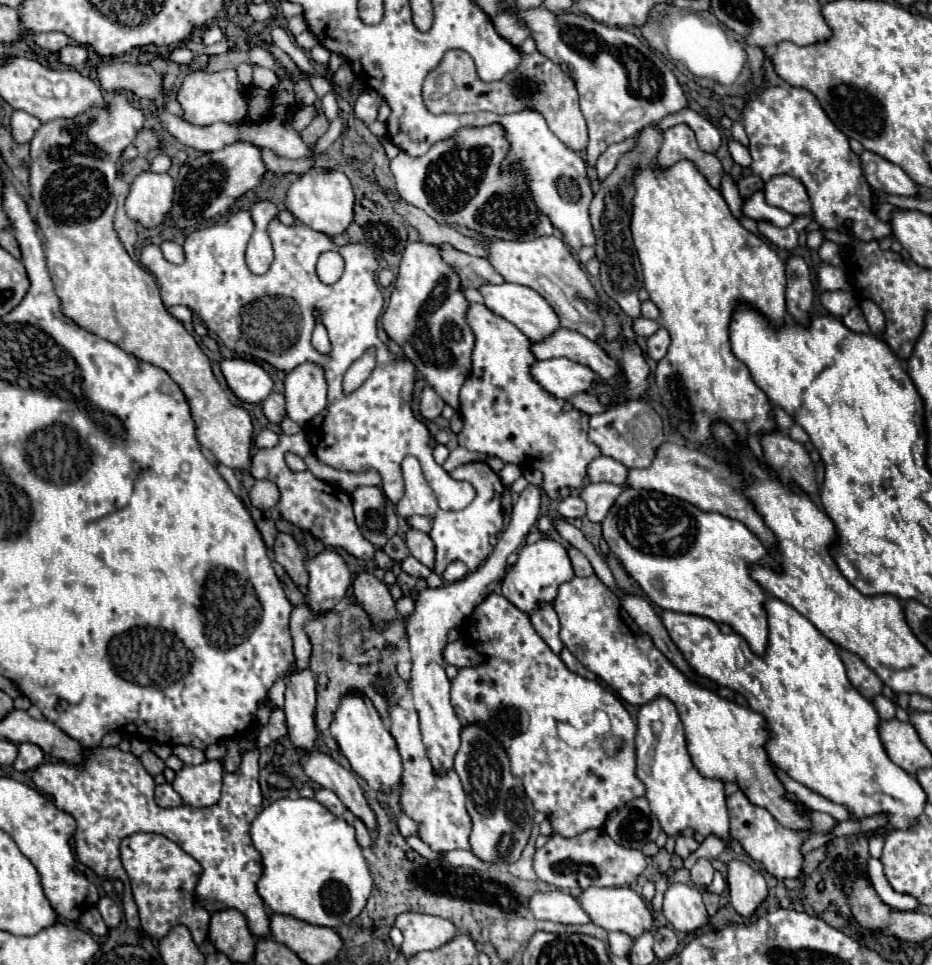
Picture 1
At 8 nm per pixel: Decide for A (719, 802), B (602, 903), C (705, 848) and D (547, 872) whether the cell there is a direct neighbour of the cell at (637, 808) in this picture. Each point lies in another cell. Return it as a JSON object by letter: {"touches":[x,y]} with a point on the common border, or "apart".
{"A":{"touches":[653,812]},"B":"apart","C":"apart","D":{"touches":[618,843]}}

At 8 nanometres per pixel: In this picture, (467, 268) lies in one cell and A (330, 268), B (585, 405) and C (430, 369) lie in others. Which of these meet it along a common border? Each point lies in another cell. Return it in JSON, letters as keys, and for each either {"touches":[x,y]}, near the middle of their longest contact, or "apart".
{"A":"apart","B":"apart","C":{"touches":[451,265]}}

